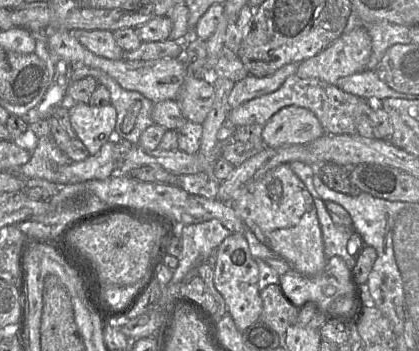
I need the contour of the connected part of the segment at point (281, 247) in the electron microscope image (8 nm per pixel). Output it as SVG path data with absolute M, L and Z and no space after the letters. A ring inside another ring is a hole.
M280 164L241 186L241 194L224 203L230 203L257 239L286 260L291 269L315 276L323 272L327 264L322 231L313 198L289 164Z

